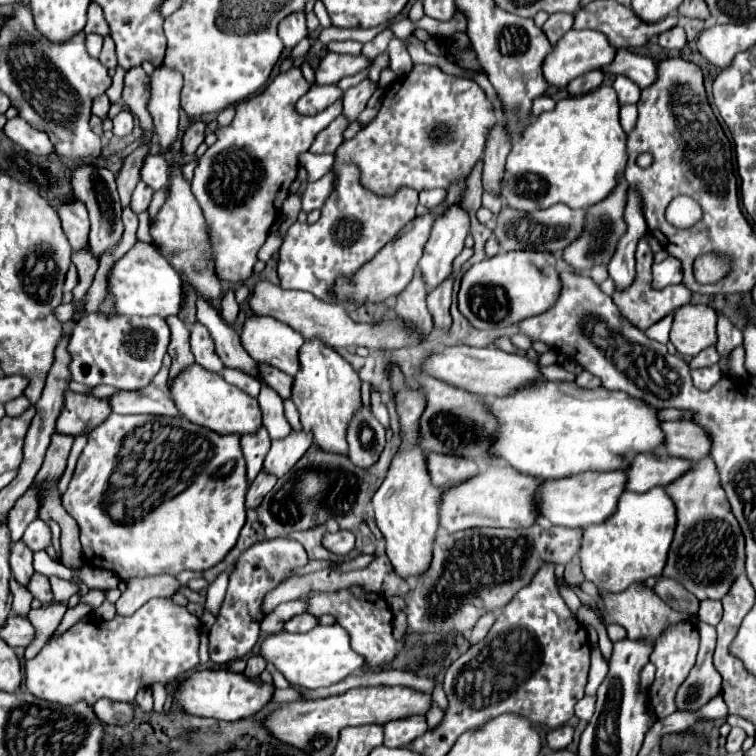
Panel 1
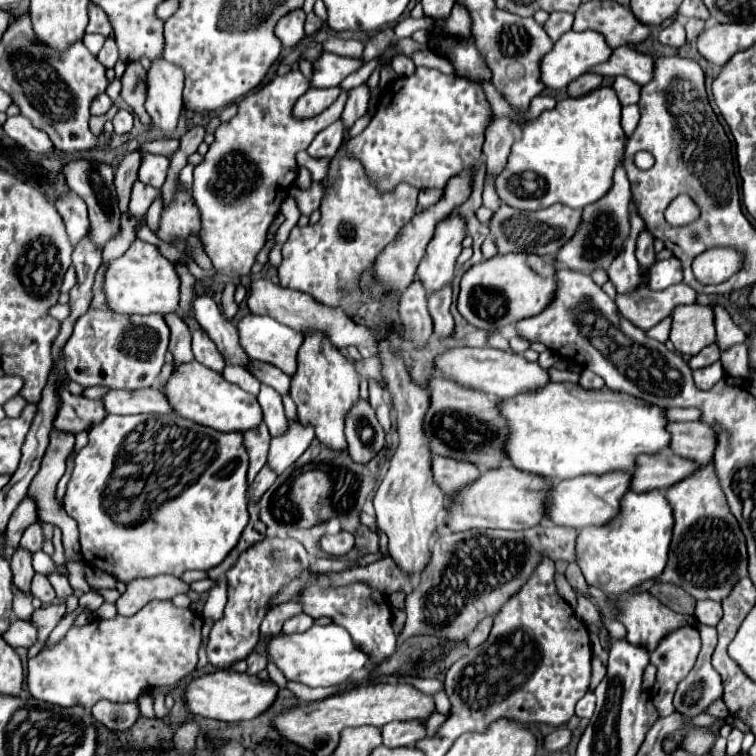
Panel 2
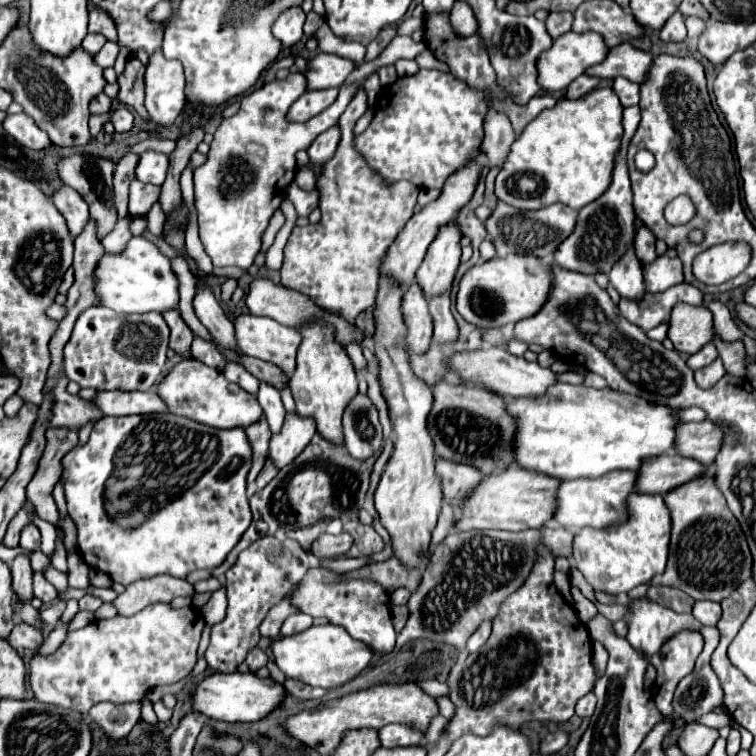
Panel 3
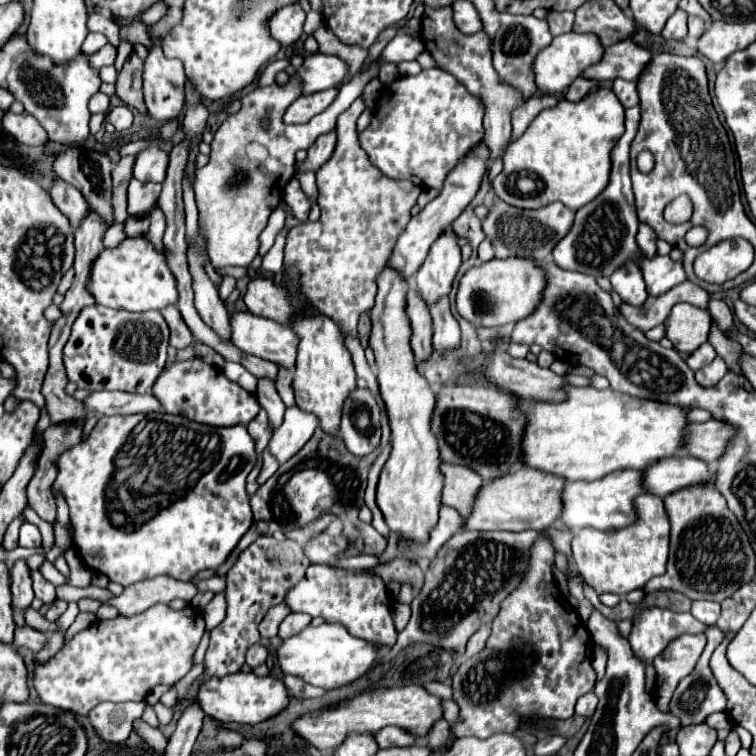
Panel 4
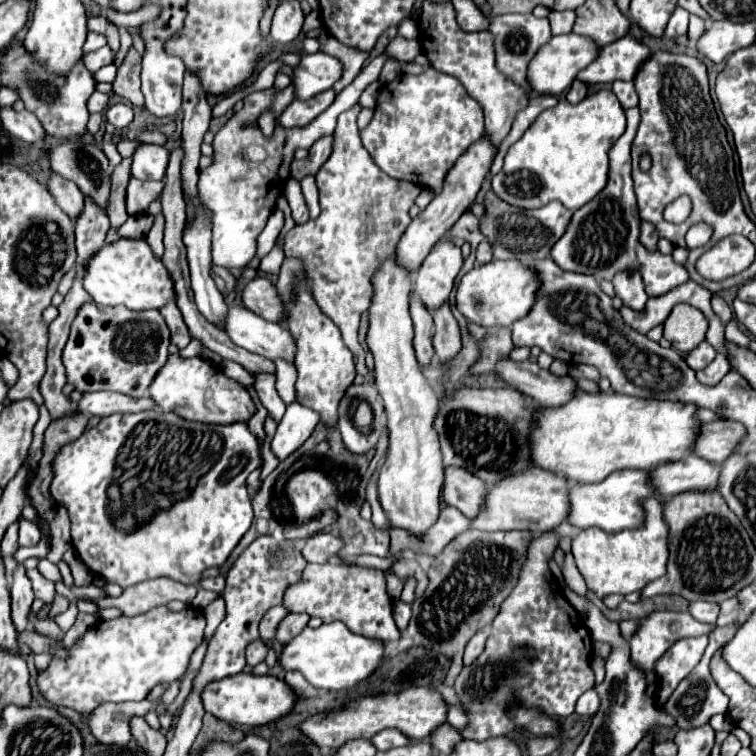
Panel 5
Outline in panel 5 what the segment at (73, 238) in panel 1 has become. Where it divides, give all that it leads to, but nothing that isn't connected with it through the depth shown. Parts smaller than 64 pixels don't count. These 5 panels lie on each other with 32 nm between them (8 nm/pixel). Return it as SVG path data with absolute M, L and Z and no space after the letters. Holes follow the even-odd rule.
M52 172L52 184L48 184L48 190L52 192L56 204L60 204L60 208L72 218L72 222L76 222L84 208L84 194L74 184L68 184L68 180L64 180L62 176L56 176L54 172Z

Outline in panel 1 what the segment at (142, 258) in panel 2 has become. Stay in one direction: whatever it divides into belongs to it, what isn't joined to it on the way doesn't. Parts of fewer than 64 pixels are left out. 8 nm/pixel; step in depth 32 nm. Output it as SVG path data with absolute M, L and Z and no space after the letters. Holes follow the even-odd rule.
M136 242L130 252L126 252L120 260L116 260L110 280L108 292L116 298L116 310L126 316L160 316L168 318L180 312L182 308L182 280L180 274L152 248L152 244Z

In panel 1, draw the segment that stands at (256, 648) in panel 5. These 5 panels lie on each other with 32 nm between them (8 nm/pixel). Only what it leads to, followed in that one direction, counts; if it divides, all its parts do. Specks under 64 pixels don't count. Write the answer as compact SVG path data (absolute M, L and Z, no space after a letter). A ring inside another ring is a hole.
M250 656L250 658L248 658L248 664L246 664L246 670L244 670L244 676L248 676L248 678L258 678L264 670L266 670L264 658L262 658L262 656Z

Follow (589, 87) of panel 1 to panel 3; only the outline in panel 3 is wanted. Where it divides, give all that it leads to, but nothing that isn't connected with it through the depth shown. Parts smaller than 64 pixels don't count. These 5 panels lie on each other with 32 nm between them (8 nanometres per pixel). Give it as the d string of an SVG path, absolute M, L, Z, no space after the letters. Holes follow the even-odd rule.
M578 76L570 86L568 86L568 92L566 92L566 98L572 98L572 100L578 100L582 96L586 96L590 90L594 90L598 86L598 78L594 76Z

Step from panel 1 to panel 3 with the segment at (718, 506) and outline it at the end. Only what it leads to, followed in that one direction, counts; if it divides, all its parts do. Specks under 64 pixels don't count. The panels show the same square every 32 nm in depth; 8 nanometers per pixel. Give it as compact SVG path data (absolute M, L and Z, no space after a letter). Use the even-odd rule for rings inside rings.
M706 470L696 480L666 492L664 500L672 514L670 556L664 574L654 576L650 584L680 588L694 600L722 602L736 584L750 578L750 552L738 520L728 510L724 494L716 488L714 474Z

